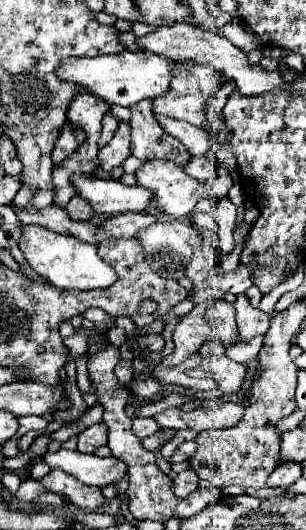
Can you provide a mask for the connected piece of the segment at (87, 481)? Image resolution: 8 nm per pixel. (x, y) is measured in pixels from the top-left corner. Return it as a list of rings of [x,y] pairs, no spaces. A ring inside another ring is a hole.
[[[60,449],[58,453],[44,453],[42,461],[50,469],[62,469],[68,475],[74,475],[84,485],[106,487],[120,481],[126,475],[126,463],[116,457],[100,459],[96,455],[86,455],[80,451]]]

